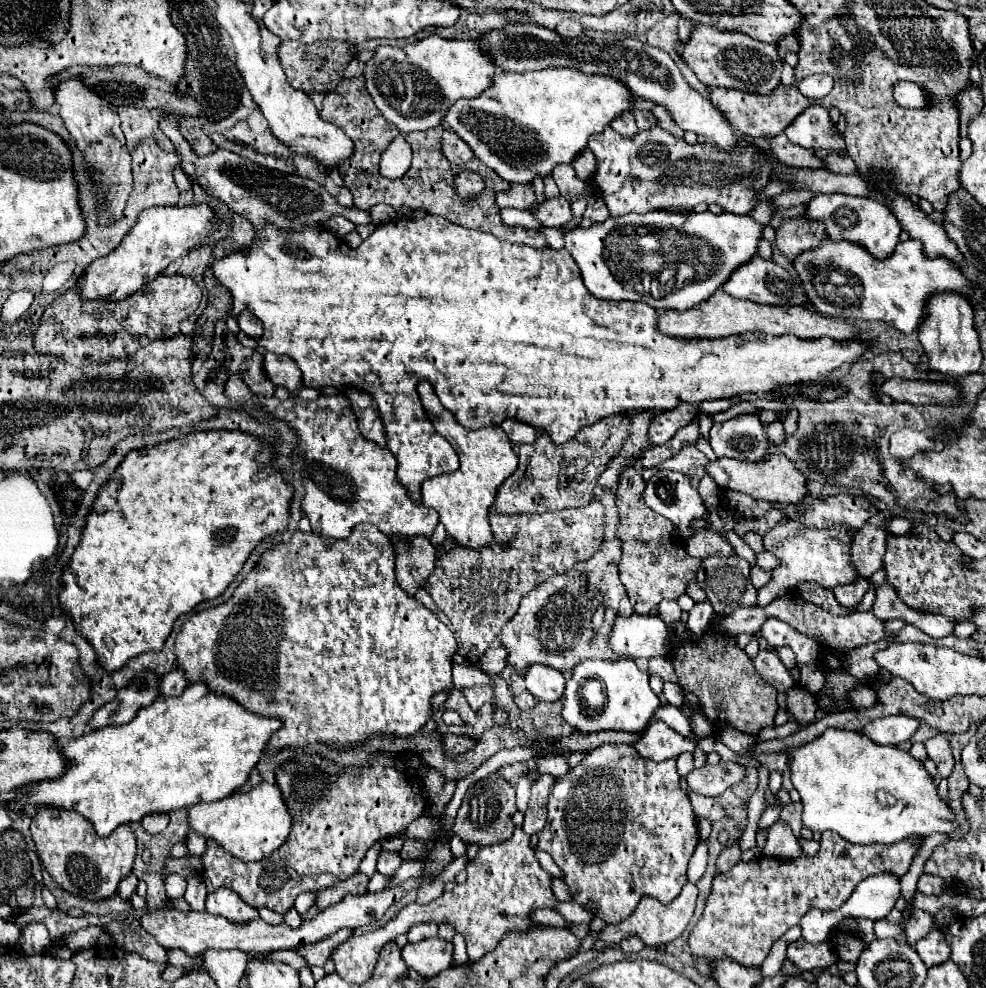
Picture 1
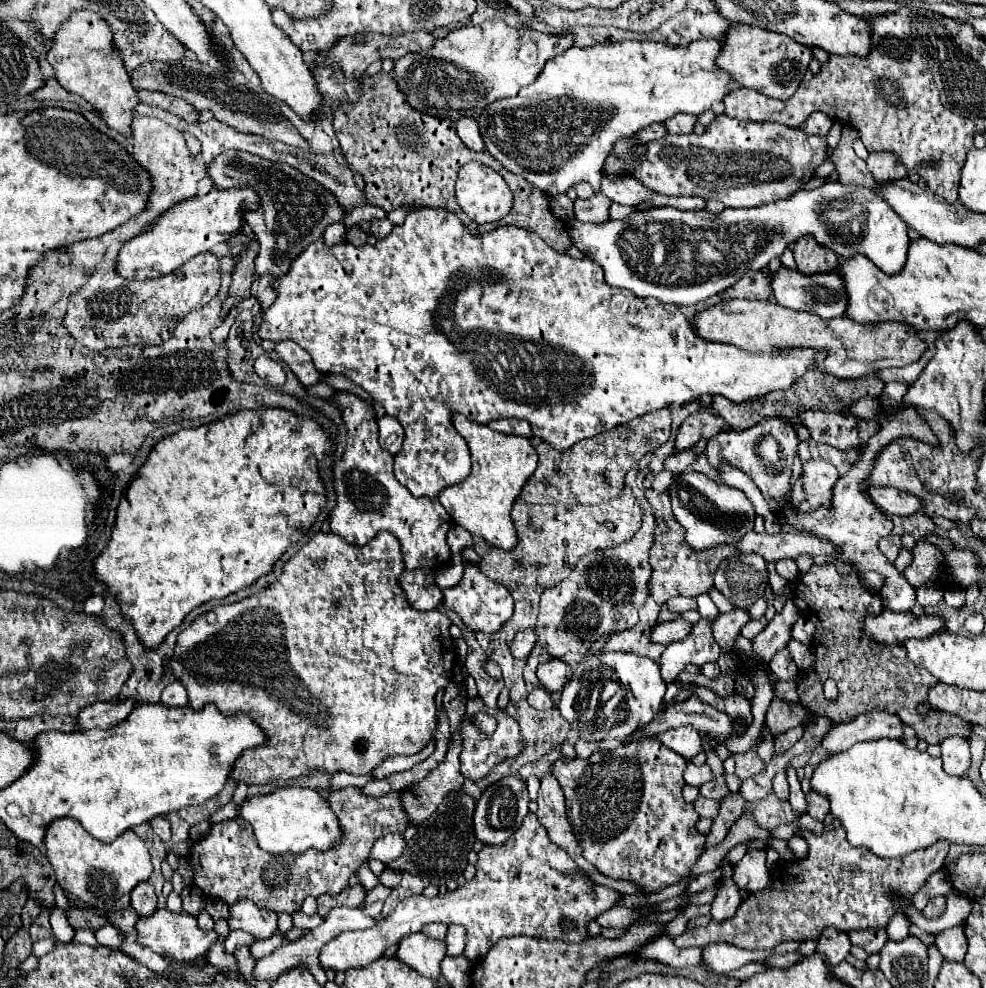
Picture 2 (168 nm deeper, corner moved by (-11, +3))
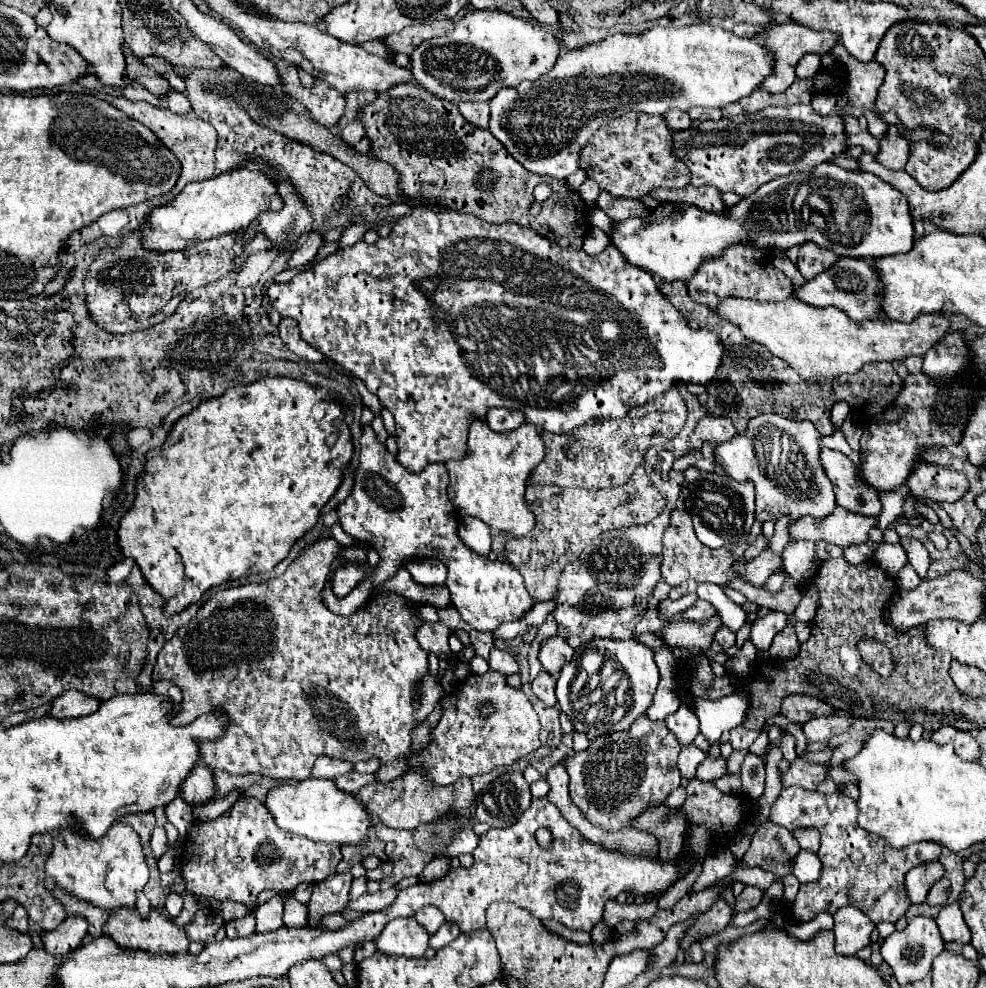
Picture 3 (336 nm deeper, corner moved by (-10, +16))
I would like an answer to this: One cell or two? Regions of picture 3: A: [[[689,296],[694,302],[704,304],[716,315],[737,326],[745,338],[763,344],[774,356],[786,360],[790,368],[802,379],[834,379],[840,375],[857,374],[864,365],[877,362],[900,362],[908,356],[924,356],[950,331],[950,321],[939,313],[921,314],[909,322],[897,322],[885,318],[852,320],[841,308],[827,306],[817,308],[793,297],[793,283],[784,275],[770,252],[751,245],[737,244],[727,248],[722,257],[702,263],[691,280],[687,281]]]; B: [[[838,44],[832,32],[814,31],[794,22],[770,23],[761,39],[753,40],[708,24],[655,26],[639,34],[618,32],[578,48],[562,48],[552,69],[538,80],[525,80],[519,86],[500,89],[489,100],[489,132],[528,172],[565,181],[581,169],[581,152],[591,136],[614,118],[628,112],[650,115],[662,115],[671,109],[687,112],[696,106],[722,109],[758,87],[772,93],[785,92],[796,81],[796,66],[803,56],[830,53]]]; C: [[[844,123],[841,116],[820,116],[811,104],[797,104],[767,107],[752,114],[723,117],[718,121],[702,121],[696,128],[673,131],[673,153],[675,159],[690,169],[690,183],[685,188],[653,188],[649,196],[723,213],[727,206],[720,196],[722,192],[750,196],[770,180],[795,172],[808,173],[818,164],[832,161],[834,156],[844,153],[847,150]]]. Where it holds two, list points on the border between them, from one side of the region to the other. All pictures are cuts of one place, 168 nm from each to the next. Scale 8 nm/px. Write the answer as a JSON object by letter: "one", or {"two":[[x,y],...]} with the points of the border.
{"A":{"two":[[792,296],[779,301],[761,301],[731,295],[724,297],[715,310]]},"B":{"two":[[760,39],[760,44],[772,56],[772,68],[764,77],[760,84],[761,86]]},"C":{"two":[[688,183],[694,186],[707,184],[714,187],[720,193]]}}

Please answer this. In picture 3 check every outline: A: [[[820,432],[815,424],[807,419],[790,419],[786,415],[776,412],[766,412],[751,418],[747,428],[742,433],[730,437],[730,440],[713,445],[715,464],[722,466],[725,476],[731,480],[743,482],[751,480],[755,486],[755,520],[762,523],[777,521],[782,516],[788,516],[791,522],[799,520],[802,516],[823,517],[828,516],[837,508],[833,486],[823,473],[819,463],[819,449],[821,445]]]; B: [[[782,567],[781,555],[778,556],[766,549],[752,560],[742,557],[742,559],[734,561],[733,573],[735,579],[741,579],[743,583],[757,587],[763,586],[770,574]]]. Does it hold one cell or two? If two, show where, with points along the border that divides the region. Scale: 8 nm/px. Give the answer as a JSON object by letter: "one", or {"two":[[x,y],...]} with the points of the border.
{"A":"one","B":"one"}

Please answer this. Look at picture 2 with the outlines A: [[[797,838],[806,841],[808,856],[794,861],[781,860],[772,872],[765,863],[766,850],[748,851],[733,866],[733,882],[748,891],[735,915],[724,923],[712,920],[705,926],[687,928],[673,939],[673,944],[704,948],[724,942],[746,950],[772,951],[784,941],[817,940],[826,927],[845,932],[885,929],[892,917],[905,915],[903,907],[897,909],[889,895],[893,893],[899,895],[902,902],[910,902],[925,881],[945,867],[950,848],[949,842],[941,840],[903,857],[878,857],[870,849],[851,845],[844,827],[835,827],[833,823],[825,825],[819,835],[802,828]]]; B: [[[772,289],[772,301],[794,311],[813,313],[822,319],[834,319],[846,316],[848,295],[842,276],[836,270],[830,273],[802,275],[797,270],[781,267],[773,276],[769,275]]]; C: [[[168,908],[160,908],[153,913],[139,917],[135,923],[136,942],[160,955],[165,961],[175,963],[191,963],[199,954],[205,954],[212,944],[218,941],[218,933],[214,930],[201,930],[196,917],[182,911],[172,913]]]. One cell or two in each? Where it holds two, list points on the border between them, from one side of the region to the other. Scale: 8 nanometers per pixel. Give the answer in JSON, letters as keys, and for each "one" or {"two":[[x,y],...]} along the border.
{"A":{"two":[[770,872],[771,882],[767,886],[761,890],[748,893]]},"B":"one","C":"one"}

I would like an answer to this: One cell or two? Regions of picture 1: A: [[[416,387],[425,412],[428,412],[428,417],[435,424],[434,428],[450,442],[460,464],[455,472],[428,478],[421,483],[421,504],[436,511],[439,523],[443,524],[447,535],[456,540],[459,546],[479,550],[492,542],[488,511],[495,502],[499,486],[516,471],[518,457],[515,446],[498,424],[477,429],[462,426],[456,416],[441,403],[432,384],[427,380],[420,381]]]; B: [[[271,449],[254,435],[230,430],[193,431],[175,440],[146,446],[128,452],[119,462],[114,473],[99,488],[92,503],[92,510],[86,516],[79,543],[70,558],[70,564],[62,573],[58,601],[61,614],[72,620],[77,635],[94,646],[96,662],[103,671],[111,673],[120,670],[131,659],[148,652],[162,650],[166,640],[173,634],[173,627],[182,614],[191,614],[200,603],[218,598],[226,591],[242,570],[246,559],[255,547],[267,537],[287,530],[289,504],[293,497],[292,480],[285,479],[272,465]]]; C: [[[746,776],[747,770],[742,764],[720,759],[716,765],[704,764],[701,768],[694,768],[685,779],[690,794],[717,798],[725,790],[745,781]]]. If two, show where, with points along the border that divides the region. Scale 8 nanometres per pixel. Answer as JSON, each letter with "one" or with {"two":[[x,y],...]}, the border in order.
{"A":"one","B":"one","C":"one"}

